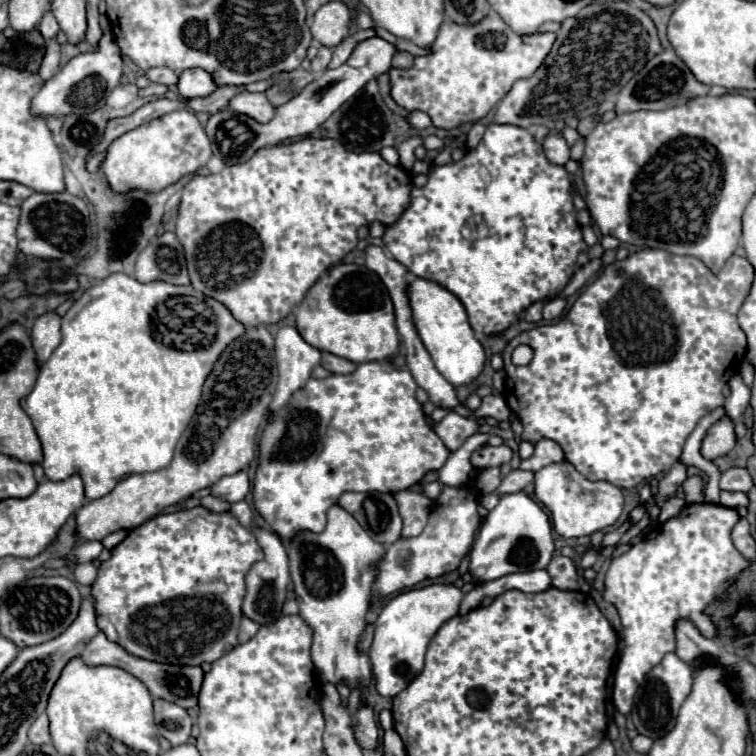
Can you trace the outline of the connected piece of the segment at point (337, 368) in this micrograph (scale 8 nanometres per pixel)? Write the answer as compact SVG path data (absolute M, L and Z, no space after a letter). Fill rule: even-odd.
M323 352L323 356L321 356L321 366L323 366L325 370L333 372L333 374L351 374L351 372L355 372L355 368L357 368L357 364L345 360L345 358L339 358L339 356L335 356L335 354L329 354L329 352Z

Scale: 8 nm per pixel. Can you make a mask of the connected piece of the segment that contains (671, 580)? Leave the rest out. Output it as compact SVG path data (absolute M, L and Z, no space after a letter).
M687 504L679 516L655 526L639 544L631 546L631 550L619 558L615 558L605 574L605 590L603 600L611 602L621 618L623 634L625 634L625 650L617 664L615 682L613 682L613 704L621 714L629 714L633 706L633 696L637 686L645 680L645 674L661 662L667 652L675 650L673 638L673 622L681 616L691 618L701 634L715 636L715 626L709 618L705 618L703 608L715 594L727 588L733 576L747 566L747 560L739 554L739 550L731 542L731 528L739 520L737 510L717 506L717 504Z

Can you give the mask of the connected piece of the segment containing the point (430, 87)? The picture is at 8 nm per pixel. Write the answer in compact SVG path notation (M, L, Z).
M489 14L471 26L461 26L457 22L443 22L439 28L437 40L429 48L429 54L415 56L415 64L411 68L405 68L405 70L391 68L389 70L391 98L409 112L411 110L427 112L431 116L435 128L453 130L457 126L477 122L493 110L493 106L511 90L515 80L533 76L533 72L541 66L541 62L549 54L553 42L555 42L553 32L527 34L527 36L515 34L499 14Z

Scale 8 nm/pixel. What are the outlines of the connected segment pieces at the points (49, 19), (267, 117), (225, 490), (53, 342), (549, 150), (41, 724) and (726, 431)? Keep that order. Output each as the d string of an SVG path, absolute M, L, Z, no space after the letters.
M47 12L47 14L43 16L43 20L41 20L41 24L39 24L39 32L41 32L41 36L43 36L45 40L53 38L53 36L59 32L59 24L57 24L57 20L53 18L51 12Z
M241 92L237 94L231 102L229 108L237 114L245 114L251 116L253 120L265 124L273 120L275 108L271 106L271 102L265 98L265 94L249 94L249 92Z
M245 470L221 478L221 480L211 488L211 494L213 494L213 496L225 498L225 500L231 502L231 504L243 500L247 492L249 492L249 476L247 476Z
M55 310L39 316L33 324L31 340L37 352L37 362L43 364L61 342L61 316Z
M551 134L543 140L543 152L547 160L555 166L565 166L569 162L569 146L561 134Z
M41 714L29 728L29 740L33 744L49 744L51 734L49 734L49 720L45 714Z
M729 418L717 420L703 438L701 444L701 456L707 460L715 460L719 456L725 456L735 446L735 432L733 422Z

